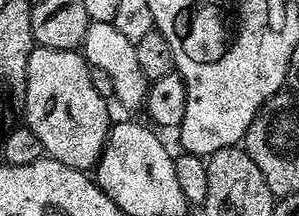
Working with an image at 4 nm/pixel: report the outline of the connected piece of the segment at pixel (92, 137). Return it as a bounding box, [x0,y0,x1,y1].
[21,49,113,170]

